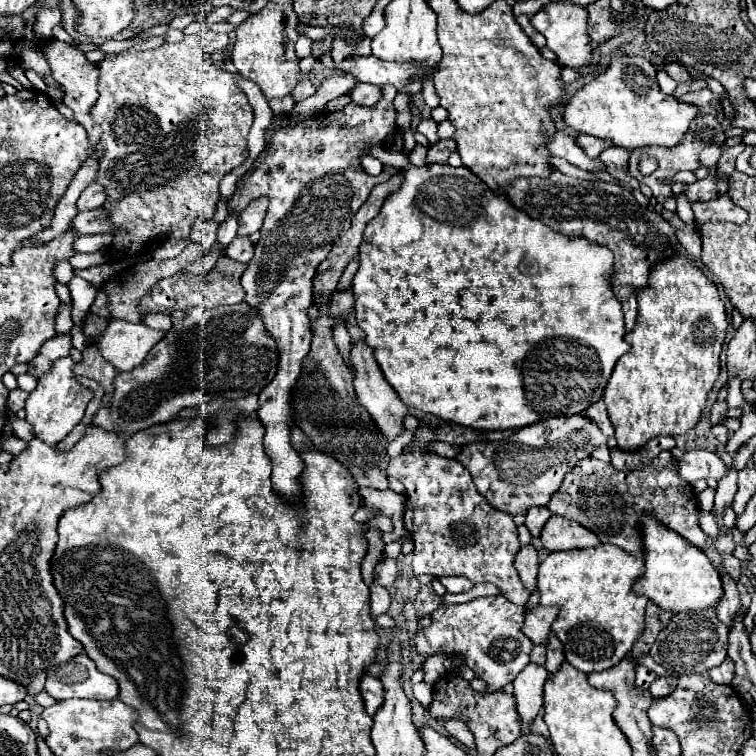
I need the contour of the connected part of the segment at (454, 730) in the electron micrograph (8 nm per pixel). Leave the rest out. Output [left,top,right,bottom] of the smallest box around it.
[445,719,475,749]

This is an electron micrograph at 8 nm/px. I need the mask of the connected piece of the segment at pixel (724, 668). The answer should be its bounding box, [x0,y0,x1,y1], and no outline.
[709,657,735,685]

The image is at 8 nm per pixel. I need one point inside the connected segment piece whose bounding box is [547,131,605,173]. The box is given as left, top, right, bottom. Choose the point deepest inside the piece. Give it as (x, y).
(562, 145)

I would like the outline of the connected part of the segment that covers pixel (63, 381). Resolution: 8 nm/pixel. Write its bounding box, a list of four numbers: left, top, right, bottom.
[25,357,93,445]

